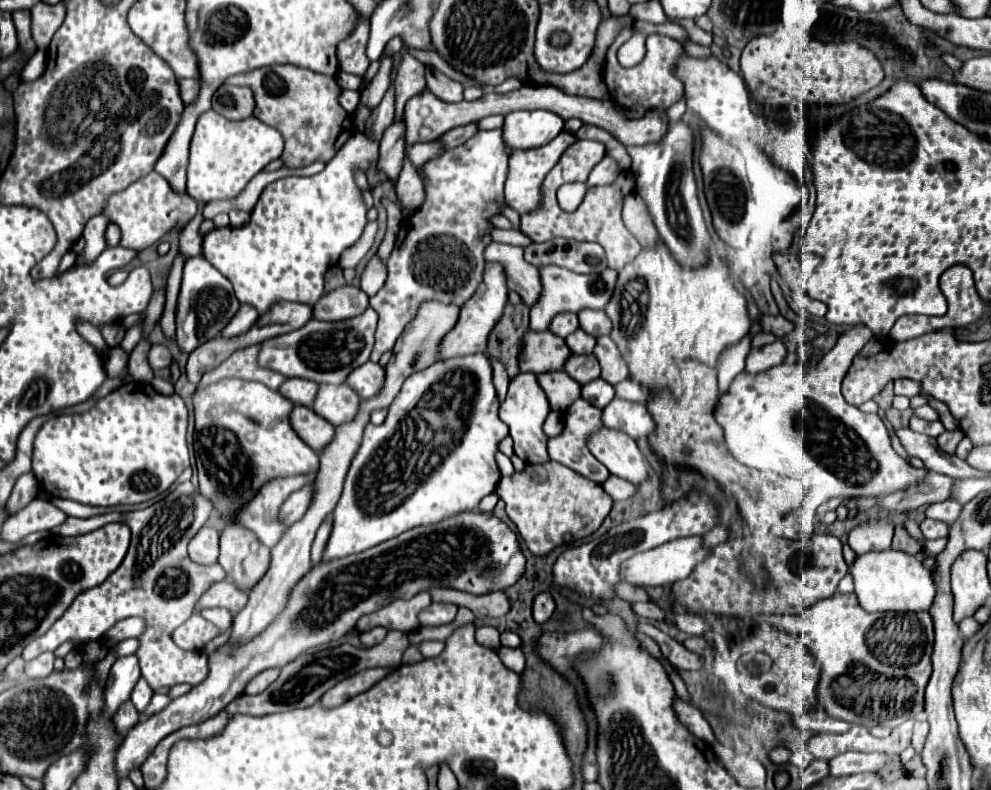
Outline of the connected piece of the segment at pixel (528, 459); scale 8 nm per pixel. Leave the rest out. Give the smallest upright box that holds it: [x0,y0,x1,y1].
[500,372,550,464]

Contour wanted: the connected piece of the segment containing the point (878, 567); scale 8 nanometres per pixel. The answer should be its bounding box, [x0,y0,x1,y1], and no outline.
[850,550,936,612]

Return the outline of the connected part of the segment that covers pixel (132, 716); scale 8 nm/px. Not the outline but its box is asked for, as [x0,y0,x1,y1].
[114,702,138,736]

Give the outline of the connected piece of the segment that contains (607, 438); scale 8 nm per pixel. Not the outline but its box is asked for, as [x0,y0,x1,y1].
[588,428,650,486]

